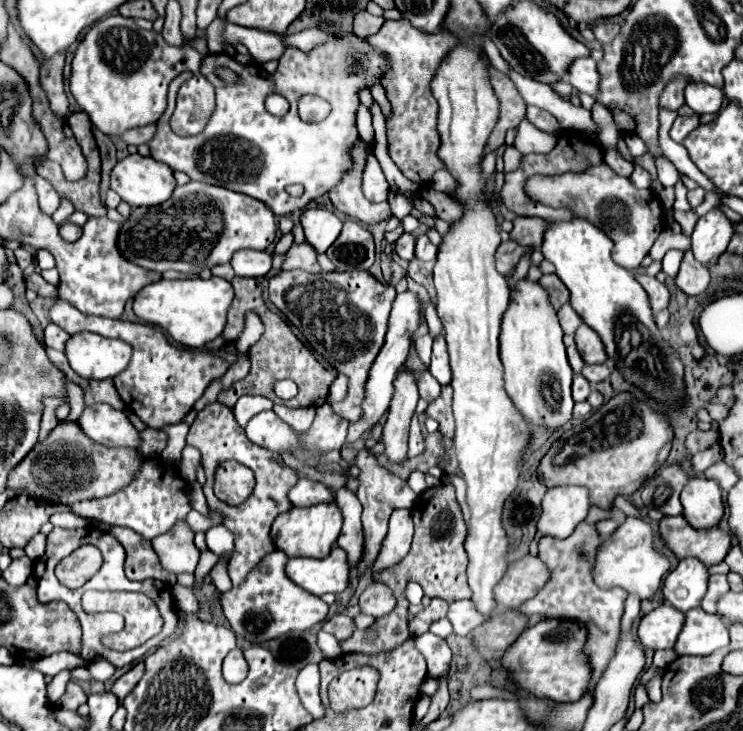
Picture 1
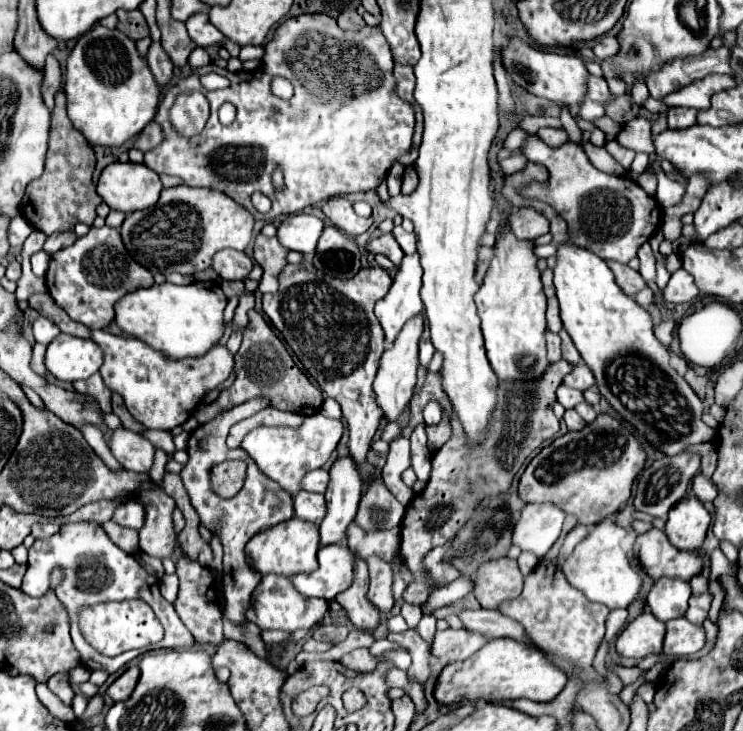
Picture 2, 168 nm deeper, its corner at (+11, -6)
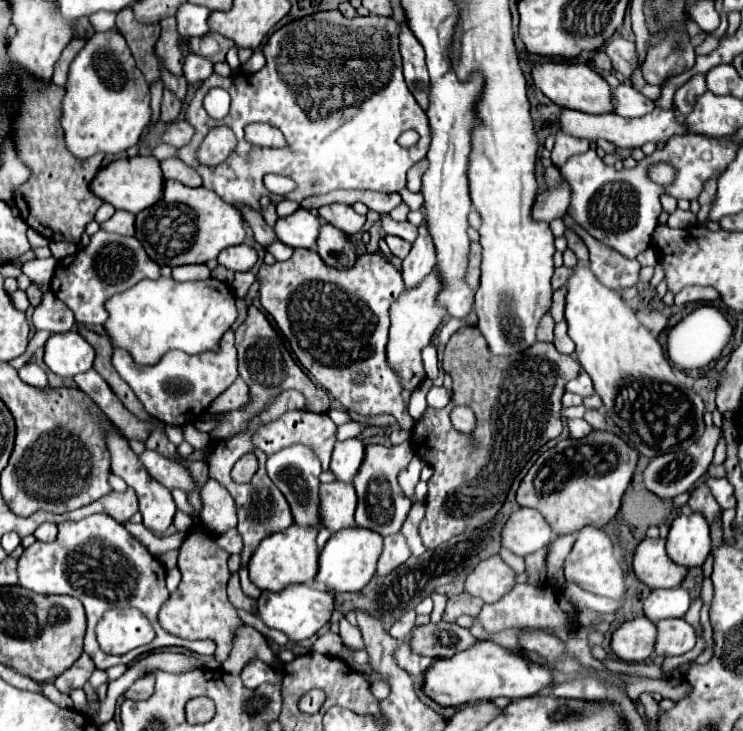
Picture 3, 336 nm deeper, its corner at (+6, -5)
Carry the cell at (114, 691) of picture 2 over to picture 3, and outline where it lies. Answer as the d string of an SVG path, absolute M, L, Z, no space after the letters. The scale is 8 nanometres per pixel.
M142 676L142 678L138 678L128 690L126 690L126 694L124 694L124 698L128 698L128 700L148 700L150 696L152 696L152 692L154 692L154 676Z

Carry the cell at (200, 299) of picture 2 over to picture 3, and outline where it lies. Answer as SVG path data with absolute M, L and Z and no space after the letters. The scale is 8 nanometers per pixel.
M172 278L140 280L134 288L106 302L108 320L104 328L114 346L126 348L138 364L158 364L170 350L202 354L218 350L218 342L236 320L236 296L232 288L216 278L202 282L176 282Z

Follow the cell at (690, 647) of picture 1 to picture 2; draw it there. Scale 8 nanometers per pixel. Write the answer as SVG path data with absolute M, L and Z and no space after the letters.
M685 617L667 621L665 627L667 627L665 641L663 641L665 655L691 655L703 649L705 645L703 627L689 623Z

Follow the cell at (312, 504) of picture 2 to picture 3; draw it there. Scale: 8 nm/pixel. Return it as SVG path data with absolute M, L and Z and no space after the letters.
M320 484L320 526L330 532L356 528L356 492L352 484Z

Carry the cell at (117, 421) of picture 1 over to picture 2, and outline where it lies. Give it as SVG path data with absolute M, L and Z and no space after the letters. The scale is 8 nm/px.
M115 429L113 439L109 443L111 453L117 457L117 461L135 473L149 473L155 459L155 447L141 435L129 431L129 429Z

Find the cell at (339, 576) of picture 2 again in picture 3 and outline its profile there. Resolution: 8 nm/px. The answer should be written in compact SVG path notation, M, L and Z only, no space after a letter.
M352 528L346 532L334 532L332 538L320 552L316 584L328 588L334 594L340 592L358 592L362 590L376 572L376 560L382 552L382 538L376 532L364 528Z

